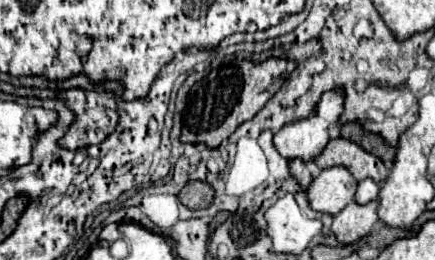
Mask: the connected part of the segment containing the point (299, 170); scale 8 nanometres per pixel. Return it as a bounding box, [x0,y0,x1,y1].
[290,160,312,190]

